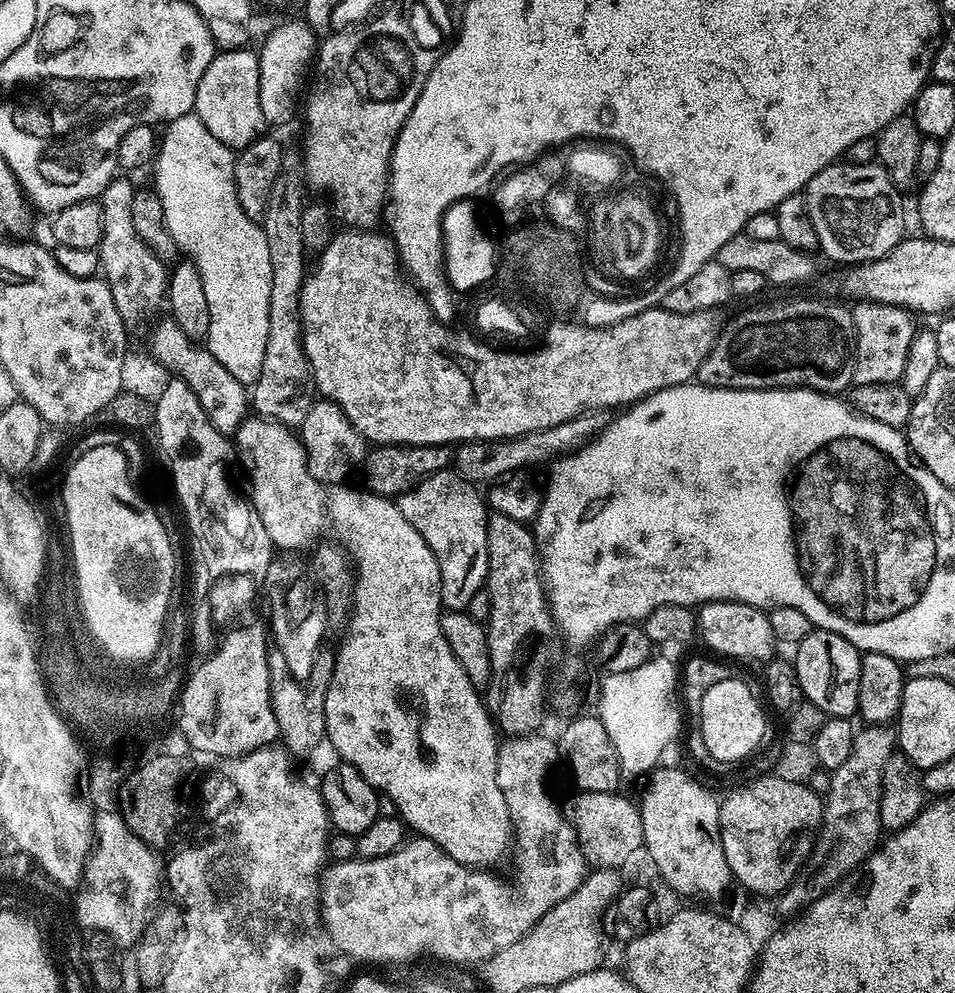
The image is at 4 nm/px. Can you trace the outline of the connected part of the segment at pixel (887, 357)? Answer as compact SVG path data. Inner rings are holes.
M870 300L853 305L850 308L856 331L853 381L857 384L897 383L906 366L906 354L910 354L910 342L918 331L917 325L912 325L913 313L893 304L874 304Z

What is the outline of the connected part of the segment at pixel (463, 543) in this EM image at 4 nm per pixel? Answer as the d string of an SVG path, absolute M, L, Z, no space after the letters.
M445 470L416 481L398 497L402 518L422 534L438 562L440 602L448 610L467 609L470 598L482 591L488 579L486 526L489 509L482 492L476 488L479 487L465 480L459 472Z

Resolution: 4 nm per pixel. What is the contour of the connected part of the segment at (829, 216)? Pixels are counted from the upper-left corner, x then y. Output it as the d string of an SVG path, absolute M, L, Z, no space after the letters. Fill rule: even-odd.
M837 162L810 178L810 182L802 193L804 205L808 211L810 222L816 231L816 243L819 251L825 252L832 260L843 266L865 264L867 260L880 260L895 244L905 239L904 232L904 200L901 189L888 177L888 171L879 163L853 164Z

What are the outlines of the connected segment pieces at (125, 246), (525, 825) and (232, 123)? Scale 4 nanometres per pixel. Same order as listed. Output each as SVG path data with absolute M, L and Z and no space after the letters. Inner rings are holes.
M112 179L104 193L98 197L102 210L102 238L98 251L102 279L108 284L110 294L114 298L114 306L118 306L118 314L124 320L125 325L132 326L132 324L142 323L159 304L161 307L165 303L170 272L165 261L159 260L150 250L150 246L146 246L146 242L138 238L138 230L134 230L134 217L130 214L130 201L134 199L136 188L130 181L120 179Z
M512 734L508 740L499 745L496 750L496 777L498 778L498 790L506 798L508 813L512 819L512 830L514 833L514 852L516 848L516 897L511 896L512 888L508 884L503 884L496 876L491 876L488 870L470 870L469 865L459 864L450 854L446 854L434 842L423 838L405 839L399 848L386 854L384 857L370 858L363 860L352 858L344 860L341 864L336 864L333 868L325 867L322 872L322 879L318 884L318 895L320 898L320 914L322 917L322 928L328 931L330 944L342 951L352 962L365 960L368 964L404 964L407 960L416 960L419 956L433 956L433 961L447 962L449 965L469 966L468 964L479 965L481 962L493 956L499 948L510 946L518 942L527 934L535 924L550 911L550 909L562 902L578 885L584 881L586 875L586 857L584 849L580 847L579 840L576 839L576 830L572 826L572 821L567 815L560 813L560 808L556 805L554 797L548 793L548 771L559 761L562 756L561 749L548 736L536 736L540 734Z
M236 48L233 52L217 51L210 66L206 68L206 74L202 74L202 82L198 82L198 94L196 95L196 107L194 115L200 119L202 126L218 138L226 147L239 150L250 146L250 142L259 140L265 135L266 123L259 102L259 62L244 48Z

